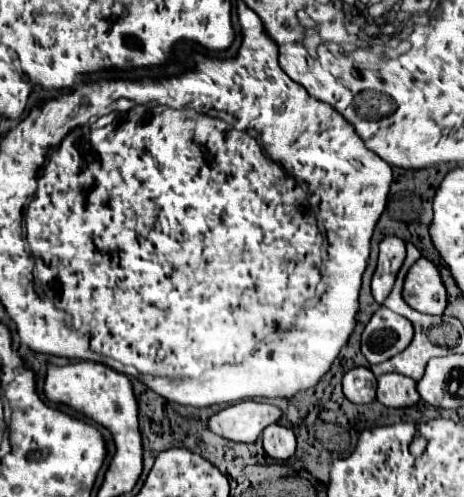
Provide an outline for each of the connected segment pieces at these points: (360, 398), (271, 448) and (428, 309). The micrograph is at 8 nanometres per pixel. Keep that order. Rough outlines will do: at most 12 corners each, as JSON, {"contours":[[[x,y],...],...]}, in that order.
{"contours":[[[367,367],[343,377],[343,393],[351,403],[373,403],[377,377]],[[279,423],[263,431],[265,453],[277,461],[295,455],[295,433]],[[421,257],[407,273],[405,301],[443,315],[447,289],[439,267]]]}

